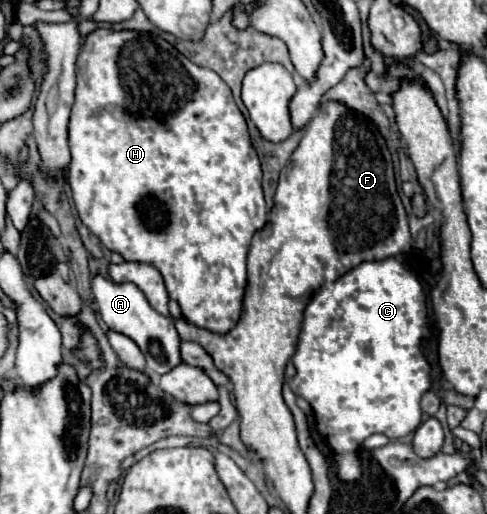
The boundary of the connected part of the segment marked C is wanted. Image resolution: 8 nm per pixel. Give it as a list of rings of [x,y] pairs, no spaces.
[[[386,258],[382,262],[366,262],[360,264],[358,268],[350,270],[348,274],[340,276],[336,282],[324,286],[322,290],[318,290],[312,298],[312,302],[306,306],[304,312],[304,320],[302,320],[302,328],[300,328],[300,336],[298,336],[298,344],[296,344],[296,352],[292,356],[292,364],[296,366],[296,376],[288,382],[290,390],[296,396],[302,396],[304,400],[310,402],[314,416],[316,416],[316,424],[318,424],[318,432],[322,436],[326,436],[330,448],[338,454],[336,456],[336,464],[338,464],[338,476],[344,482],[354,482],[360,478],[360,462],[356,456],[356,450],[362,446],[364,438],[372,436],[372,434],[386,434],[388,438],[404,438],[406,434],[414,432],[420,422],[422,422],[422,410],[420,410],[420,398],[424,392],[430,390],[430,364],[422,352],[422,340],[432,336],[432,320],[428,316],[428,308],[426,308],[426,294],[422,290],[422,284],[418,282],[418,278],[406,270],[396,258]]]

